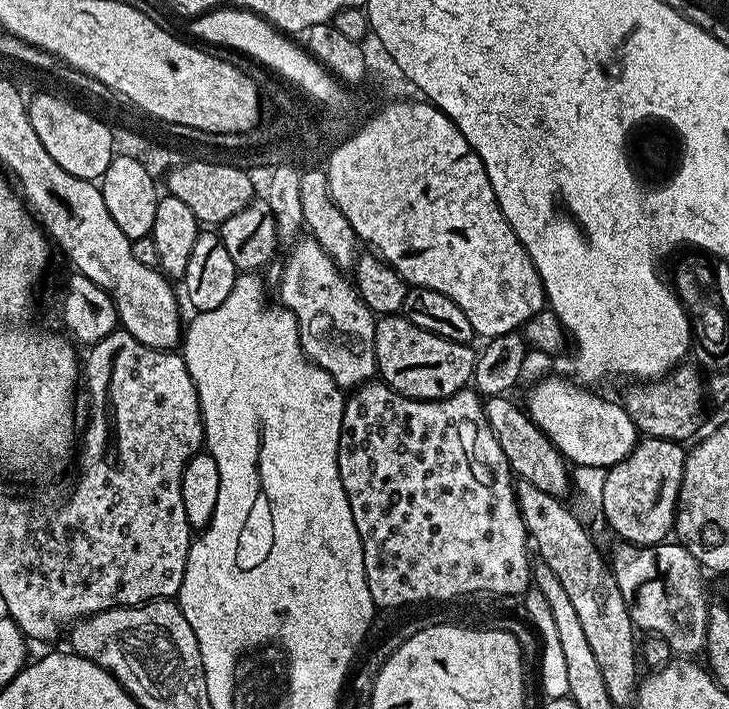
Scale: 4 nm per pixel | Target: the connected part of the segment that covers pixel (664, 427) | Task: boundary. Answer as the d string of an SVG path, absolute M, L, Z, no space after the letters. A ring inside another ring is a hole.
M677 366L667 376L632 386L636 388L630 389L622 397L625 410L645 437L685 442L688 439L691 441L691 436L699 430L700 411L704 408L704 402L706 403L706 388L694 369L684 367Z

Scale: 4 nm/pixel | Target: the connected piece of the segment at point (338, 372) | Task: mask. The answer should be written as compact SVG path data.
M309 236L300 238L291 245L290 251L292 253L280 276L279 303L294 314L300 327L300 344L304 347L304 353L315 364L322 366L322 370L334 378L341 390L355 390L361 384L369 383L377 375L374 350L377 317L360 300L360 293L356 291L353 281L338 266L334 266L334 262L330 262L330 254L326 254L316 240Z

